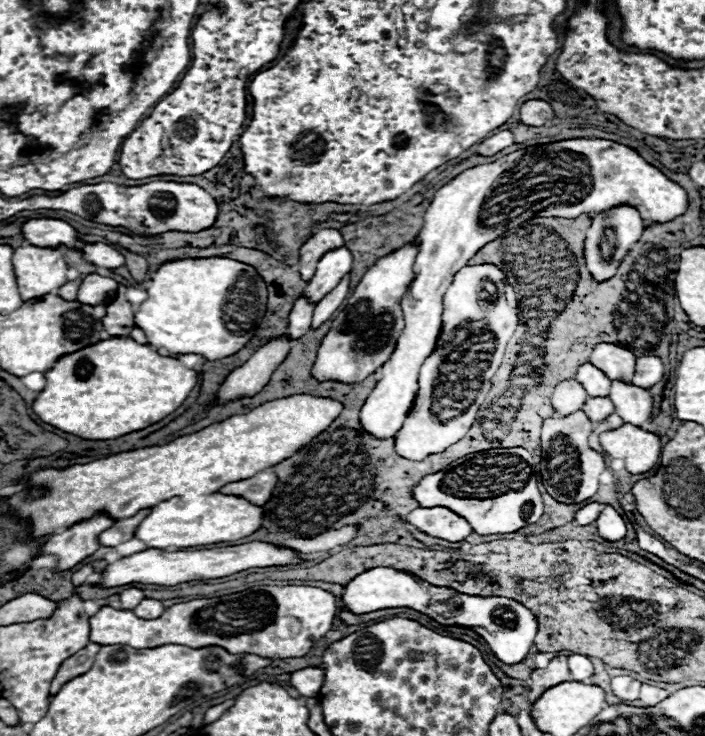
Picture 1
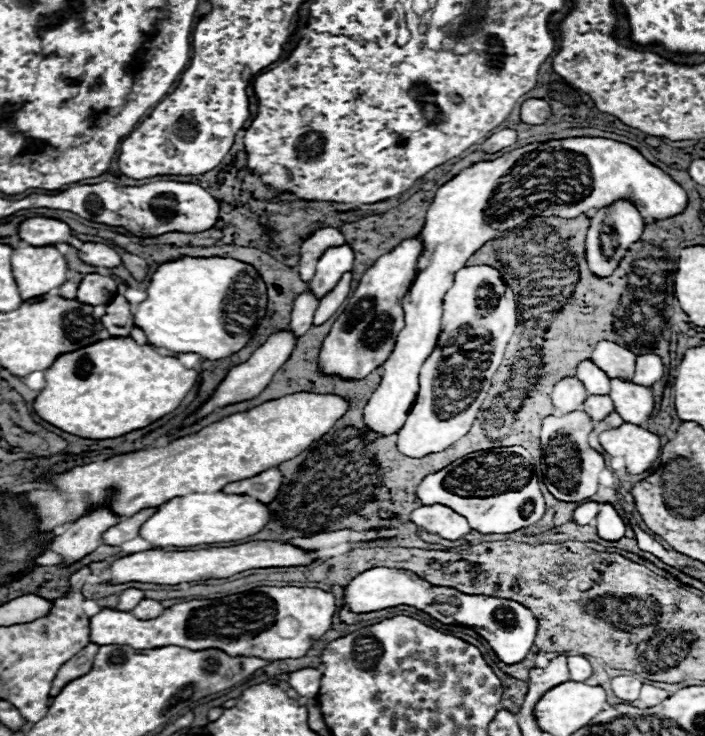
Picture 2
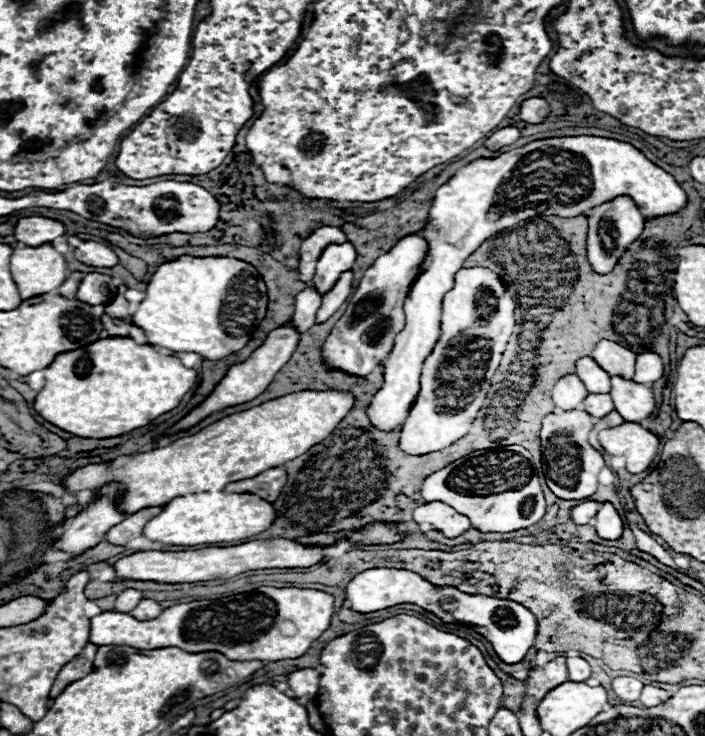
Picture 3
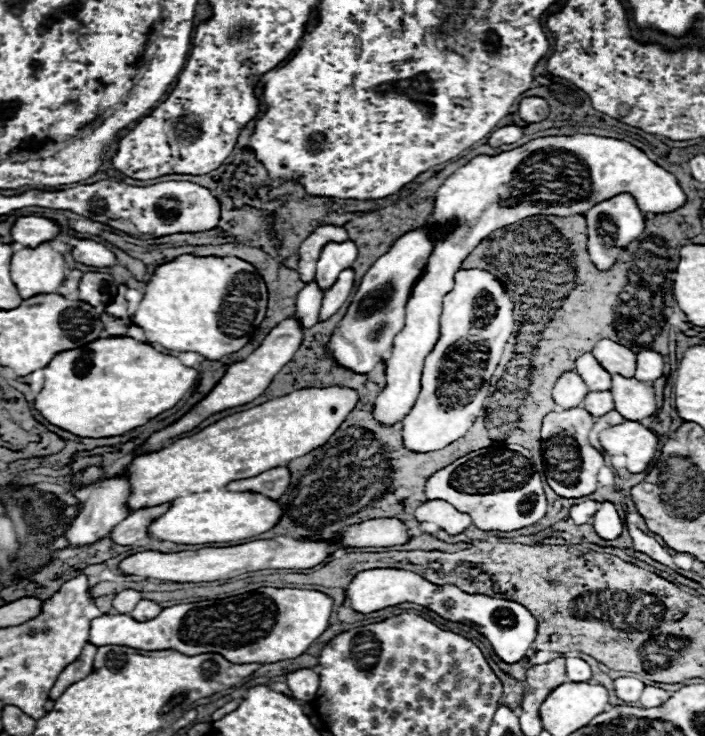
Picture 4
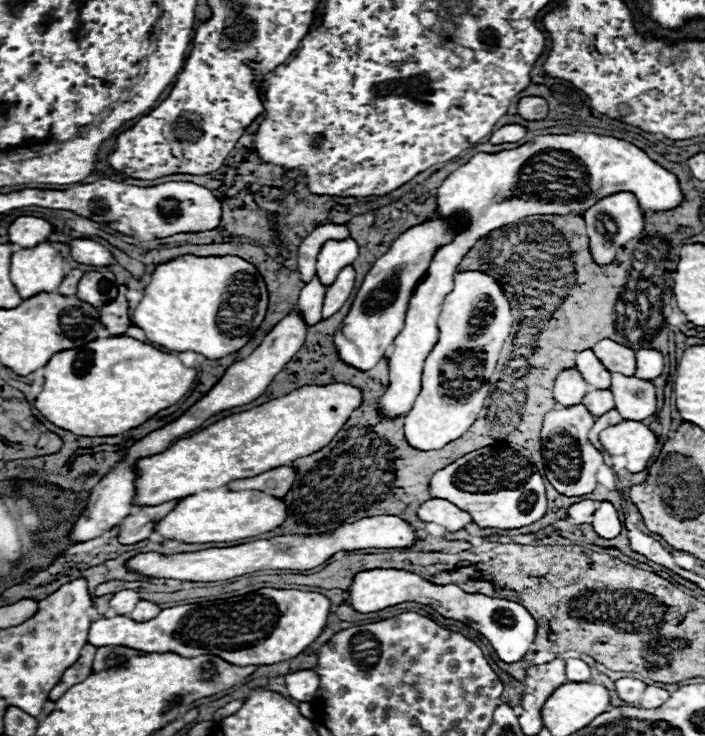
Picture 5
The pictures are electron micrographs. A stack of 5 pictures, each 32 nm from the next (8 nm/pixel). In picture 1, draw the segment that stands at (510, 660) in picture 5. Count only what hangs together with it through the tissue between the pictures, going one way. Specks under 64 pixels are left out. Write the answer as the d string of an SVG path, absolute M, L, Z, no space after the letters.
M372 568L358 574L350 584L344 586L342 594L344 606L352 614L368 614L384 608L412 608L430 616L432 620L444 626L468 626L474 628L490 646L494 656L498 656L504 664L518 664L526 658L530 646L534 644L538 622L534 614L520 602L504 596L468 596L460 594L452 588L432 586L414 574L400 572L394 568Z

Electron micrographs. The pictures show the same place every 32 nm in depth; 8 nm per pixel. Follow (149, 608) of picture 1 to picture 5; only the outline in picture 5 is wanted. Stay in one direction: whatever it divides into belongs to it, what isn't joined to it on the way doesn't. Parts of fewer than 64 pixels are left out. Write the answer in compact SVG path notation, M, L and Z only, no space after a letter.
M140 600L136 604L136 608L130 612L130 618L136 622L144 622L144 620L152 620L156 618L156 614L160 614L160 606L148 600Z

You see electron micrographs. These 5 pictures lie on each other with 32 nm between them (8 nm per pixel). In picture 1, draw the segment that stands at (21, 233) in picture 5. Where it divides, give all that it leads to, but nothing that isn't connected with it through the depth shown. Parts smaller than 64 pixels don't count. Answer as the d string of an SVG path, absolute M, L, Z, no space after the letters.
M40 218L28 220L22 226L22 234L28 242L36 246L64 246L70 250L80 250L86 242L82 242L80 232L76 232L68 222L54 220L54 218Z

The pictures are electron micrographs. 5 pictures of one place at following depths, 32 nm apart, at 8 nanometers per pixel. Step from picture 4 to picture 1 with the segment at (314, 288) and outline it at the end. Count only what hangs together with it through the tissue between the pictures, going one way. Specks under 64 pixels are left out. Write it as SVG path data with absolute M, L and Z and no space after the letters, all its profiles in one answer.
M298 298L294 302L294 308L292 308L290 316L288 316L286 336L292 338L292 340L298 340L300 336L304 336L310 330L312 312L314 312L314 304L308 304L306 298Z

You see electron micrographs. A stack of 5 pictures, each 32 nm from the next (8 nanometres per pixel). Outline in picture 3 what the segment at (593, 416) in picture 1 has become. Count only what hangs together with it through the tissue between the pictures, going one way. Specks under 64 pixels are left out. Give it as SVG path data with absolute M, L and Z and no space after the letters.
M590 394L586 396L586 400L582 402L582 408L594 418L600 420L606 414L610 414L614 410L614 402L610 398L610 394Z

